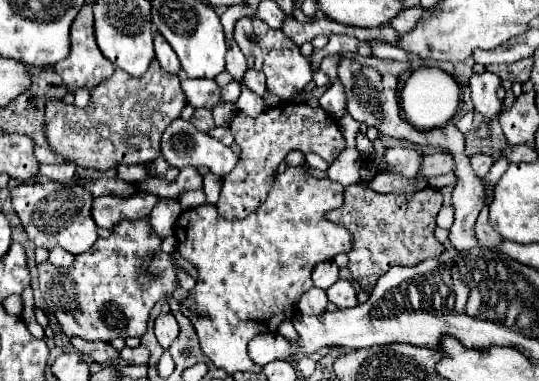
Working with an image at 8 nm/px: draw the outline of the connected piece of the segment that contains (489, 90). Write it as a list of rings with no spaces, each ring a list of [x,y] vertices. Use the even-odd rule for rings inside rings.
[[[491,72],[485,74],[473,74],[469,80],[471,88],[471,100],[475,104],[475,112],[483,114],[485,122],[475,130],[477,138],[489,138],[491,136],[491,120],[495,120],[501,112],[501,102],[497,98],[497,88],[501,86],[501,78],[497,78]]]

